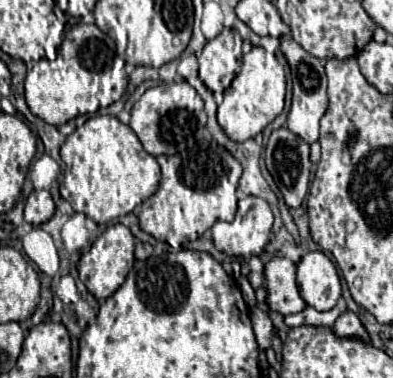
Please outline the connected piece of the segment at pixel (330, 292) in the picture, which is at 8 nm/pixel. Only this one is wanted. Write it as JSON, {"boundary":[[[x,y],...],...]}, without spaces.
{"boundary":[[[308,251],[302,255],[296,265],[296,279],[306,305],[318,311],[332,309],[342,295],[336,265],[322,251]]]}

